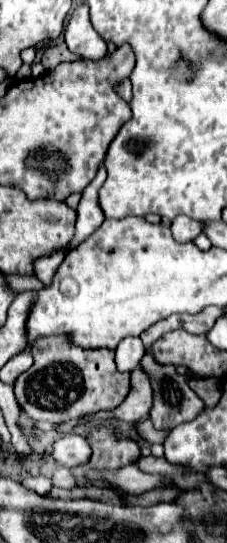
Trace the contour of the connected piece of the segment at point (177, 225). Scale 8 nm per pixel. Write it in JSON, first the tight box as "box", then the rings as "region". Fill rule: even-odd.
{"box":[171,217,203,243],"region":[[[177,217],[171,225],[171,233],[179,243],[185,243],[185,241],[193,241],[197,235],[201,235],[203,225],[189,217]]]}

